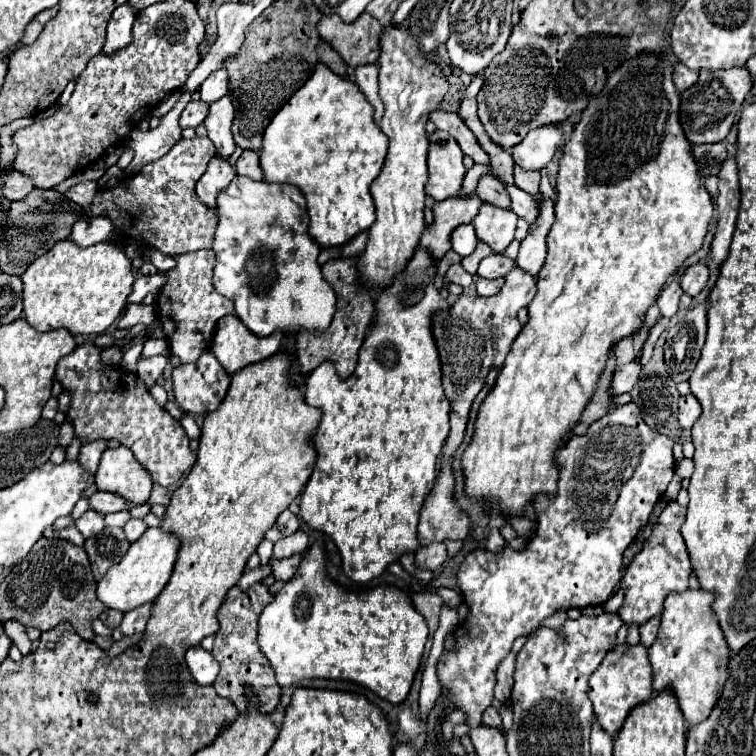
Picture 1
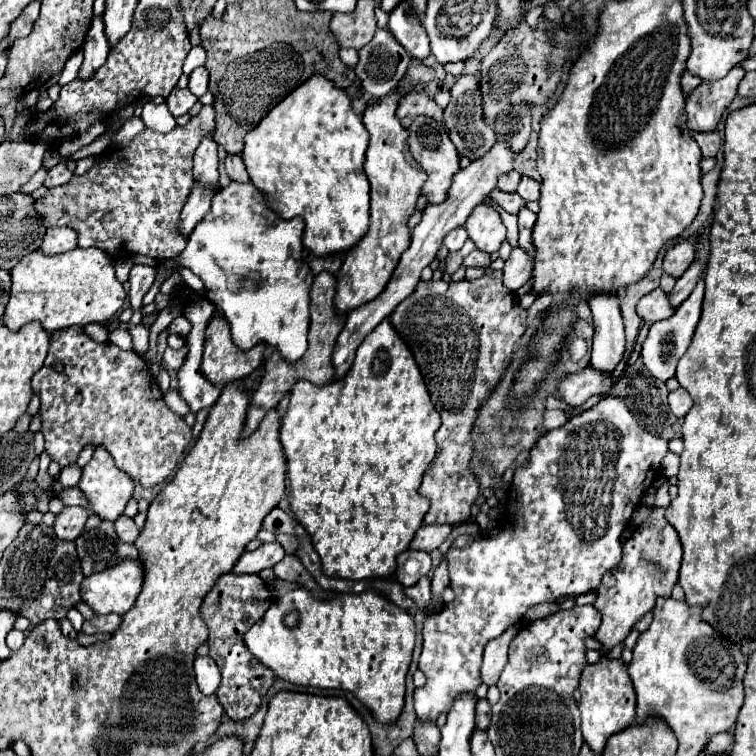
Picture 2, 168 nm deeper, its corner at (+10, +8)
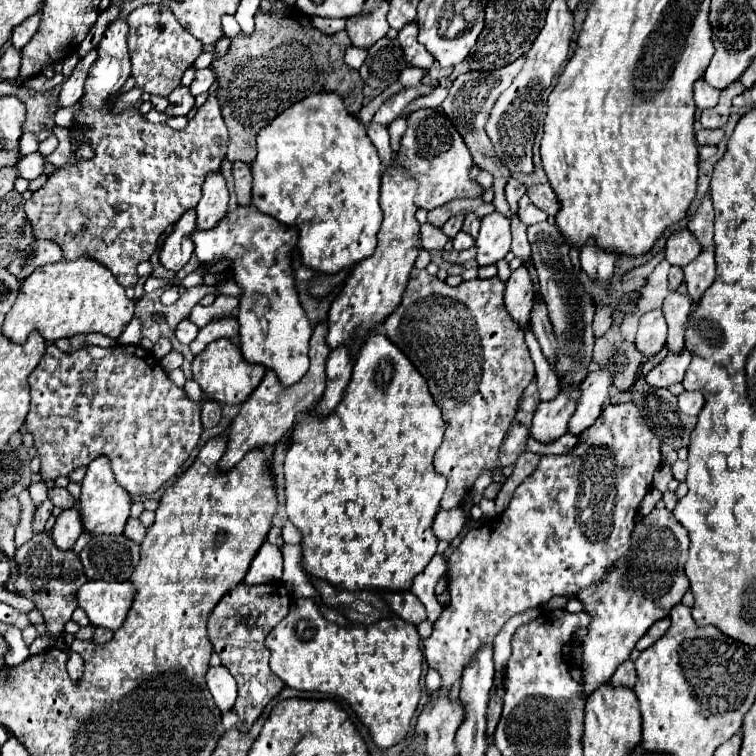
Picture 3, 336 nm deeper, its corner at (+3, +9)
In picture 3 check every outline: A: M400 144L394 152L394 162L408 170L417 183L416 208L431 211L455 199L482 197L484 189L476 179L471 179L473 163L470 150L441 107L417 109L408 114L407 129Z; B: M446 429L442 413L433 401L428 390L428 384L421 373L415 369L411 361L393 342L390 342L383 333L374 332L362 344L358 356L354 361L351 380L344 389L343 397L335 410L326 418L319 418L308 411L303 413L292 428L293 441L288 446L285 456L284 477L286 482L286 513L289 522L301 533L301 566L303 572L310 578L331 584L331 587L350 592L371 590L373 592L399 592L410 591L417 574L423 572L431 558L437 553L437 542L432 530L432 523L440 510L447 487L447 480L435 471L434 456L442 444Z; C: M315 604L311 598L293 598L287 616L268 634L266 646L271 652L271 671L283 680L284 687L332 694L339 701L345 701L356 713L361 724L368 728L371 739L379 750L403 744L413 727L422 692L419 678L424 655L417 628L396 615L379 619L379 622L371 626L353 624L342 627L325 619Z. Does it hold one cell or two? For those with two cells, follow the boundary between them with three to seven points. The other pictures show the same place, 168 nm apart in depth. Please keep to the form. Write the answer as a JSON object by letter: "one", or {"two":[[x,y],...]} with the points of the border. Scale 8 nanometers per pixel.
{"A":"one","B":"one","C":"one"}

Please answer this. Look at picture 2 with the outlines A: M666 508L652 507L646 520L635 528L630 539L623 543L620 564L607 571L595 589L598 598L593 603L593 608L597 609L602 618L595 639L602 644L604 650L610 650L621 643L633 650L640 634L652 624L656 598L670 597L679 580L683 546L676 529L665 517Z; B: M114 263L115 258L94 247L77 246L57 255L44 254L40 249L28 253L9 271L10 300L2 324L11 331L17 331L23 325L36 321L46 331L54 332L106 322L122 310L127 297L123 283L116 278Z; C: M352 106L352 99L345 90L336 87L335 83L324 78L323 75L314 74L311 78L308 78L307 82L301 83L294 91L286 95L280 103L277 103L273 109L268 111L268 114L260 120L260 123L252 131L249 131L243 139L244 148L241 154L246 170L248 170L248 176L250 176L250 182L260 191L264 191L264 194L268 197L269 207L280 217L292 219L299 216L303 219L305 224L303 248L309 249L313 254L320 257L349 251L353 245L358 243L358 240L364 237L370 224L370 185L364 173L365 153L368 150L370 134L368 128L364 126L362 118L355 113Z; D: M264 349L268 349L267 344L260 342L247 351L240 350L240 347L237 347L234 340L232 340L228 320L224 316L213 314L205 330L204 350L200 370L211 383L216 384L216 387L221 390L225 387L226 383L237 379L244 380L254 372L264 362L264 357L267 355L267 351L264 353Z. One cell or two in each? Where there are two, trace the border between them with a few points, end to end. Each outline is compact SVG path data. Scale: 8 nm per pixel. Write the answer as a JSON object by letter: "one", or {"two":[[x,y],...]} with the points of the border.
{"A":{"two":[[651,612],[645,613],[631,627],[623,642]]},"B":"one","C":"one","D":"one"}

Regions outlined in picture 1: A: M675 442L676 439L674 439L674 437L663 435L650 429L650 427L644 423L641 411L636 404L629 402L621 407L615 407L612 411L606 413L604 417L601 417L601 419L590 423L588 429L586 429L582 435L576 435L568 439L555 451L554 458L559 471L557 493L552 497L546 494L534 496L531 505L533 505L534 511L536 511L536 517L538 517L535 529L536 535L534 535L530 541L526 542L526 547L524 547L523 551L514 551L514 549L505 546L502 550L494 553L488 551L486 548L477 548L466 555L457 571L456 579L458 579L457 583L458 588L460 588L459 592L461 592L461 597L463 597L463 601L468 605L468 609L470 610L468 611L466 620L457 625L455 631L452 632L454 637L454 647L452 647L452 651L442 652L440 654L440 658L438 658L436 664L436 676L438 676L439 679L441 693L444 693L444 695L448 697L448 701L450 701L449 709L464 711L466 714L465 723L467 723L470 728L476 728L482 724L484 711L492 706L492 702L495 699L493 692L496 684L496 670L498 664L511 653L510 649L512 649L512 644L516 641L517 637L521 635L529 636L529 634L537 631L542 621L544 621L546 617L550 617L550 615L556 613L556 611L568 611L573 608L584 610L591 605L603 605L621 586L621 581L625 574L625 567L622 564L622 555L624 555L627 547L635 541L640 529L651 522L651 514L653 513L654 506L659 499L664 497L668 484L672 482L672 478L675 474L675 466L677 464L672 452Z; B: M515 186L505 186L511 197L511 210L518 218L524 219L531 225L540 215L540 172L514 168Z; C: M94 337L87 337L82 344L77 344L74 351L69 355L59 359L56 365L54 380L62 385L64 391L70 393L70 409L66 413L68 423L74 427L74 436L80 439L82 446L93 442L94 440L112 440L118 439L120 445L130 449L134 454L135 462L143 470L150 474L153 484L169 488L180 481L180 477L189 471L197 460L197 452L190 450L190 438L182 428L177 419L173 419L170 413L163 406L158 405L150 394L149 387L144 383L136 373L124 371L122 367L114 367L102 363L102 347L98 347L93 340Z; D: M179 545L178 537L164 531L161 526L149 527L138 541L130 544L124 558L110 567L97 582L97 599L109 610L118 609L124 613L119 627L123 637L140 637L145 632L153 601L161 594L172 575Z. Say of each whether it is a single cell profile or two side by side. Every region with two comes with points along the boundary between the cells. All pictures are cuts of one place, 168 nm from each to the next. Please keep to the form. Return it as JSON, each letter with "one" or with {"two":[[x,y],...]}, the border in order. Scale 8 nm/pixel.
{"A":"one","B":{"two":[[515,186],[527,192],[538,197]]},"C":"one","D":{"two":[[152,602],[146,602],[143,605],[128,610],[124,614]]}}

